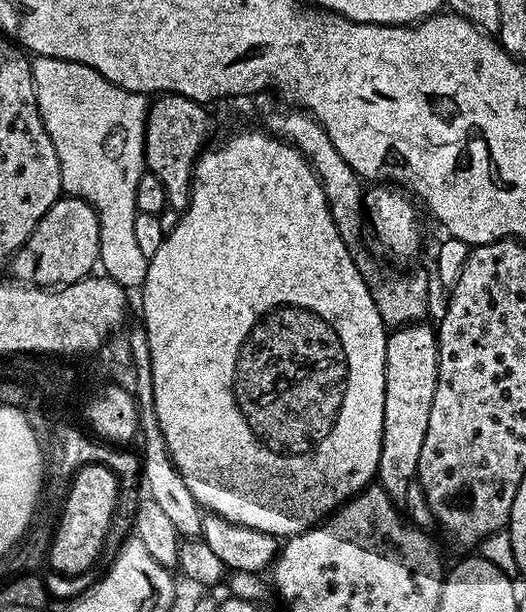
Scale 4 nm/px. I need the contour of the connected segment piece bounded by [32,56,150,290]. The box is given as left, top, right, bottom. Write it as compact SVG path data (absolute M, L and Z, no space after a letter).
M49 56L32 60L32 77L46 134L50 134L58 154L60 187L67 195L86 201L98 214L98 264L103 275L126 290L143 289L150 257L142 254L134 234L134 190L138 190L138 178L146 171L144 131L149 97L119 88L90 66Z

